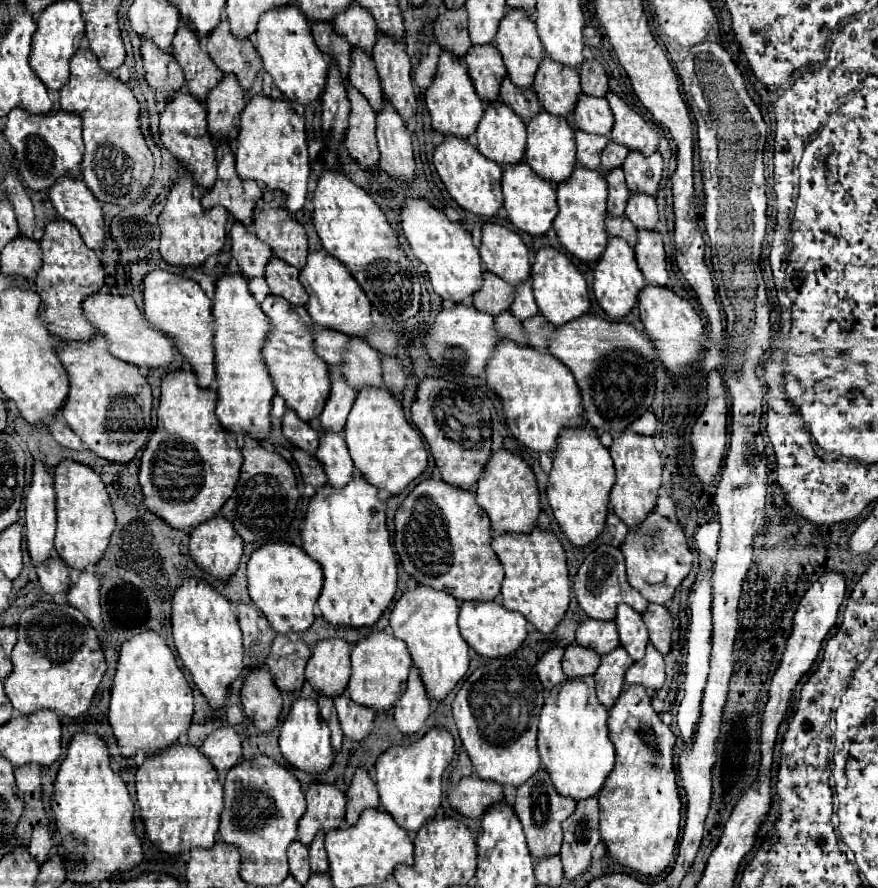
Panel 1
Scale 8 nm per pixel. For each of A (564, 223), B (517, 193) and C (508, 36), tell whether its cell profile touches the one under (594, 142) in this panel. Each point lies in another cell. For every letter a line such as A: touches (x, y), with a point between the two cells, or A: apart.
A: touches (587, 167)
B: apart
C: apart

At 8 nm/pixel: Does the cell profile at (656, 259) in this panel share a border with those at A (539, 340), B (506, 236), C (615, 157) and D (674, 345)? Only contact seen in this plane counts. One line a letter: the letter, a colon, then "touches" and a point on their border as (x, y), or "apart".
A: apart
B: apart
C: apart
D: touches (656, 284)

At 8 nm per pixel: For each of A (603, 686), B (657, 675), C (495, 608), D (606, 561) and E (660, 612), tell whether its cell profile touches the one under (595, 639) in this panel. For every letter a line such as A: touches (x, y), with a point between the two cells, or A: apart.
A: touches (610, 650)
B: apart
C: apart
D: touches (600, 619)
E: apart

